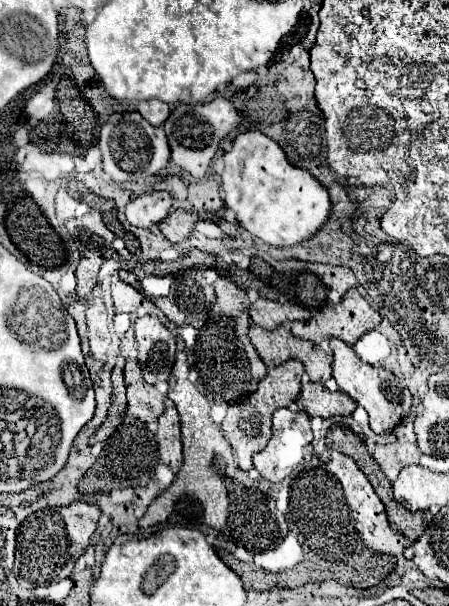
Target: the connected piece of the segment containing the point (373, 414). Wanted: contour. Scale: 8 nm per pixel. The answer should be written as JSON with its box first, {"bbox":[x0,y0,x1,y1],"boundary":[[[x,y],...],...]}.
{"bbox":[330,338,412,434],"boundary":[[[332,338],[330,348],[334,354],[334,366],[332,366],[334,368],[334,380],[338,382],[338,388],[342,392],[352,396],[356,404],[364,406],[364,410],[370,416],[370,428],[376,430],[378,434],[384,434],[384,432],[390,432],[396,424],[400,424],[400,420],[408,414],[410,404],[412,404],[410,390],[406,386],[402,386],[398,378],[394,382],[390,382],[390,374],[392,374],[390,370],[362,362],[358,358],[358,354],[354,352],[354,348],[348,346],[344,340]]]}

